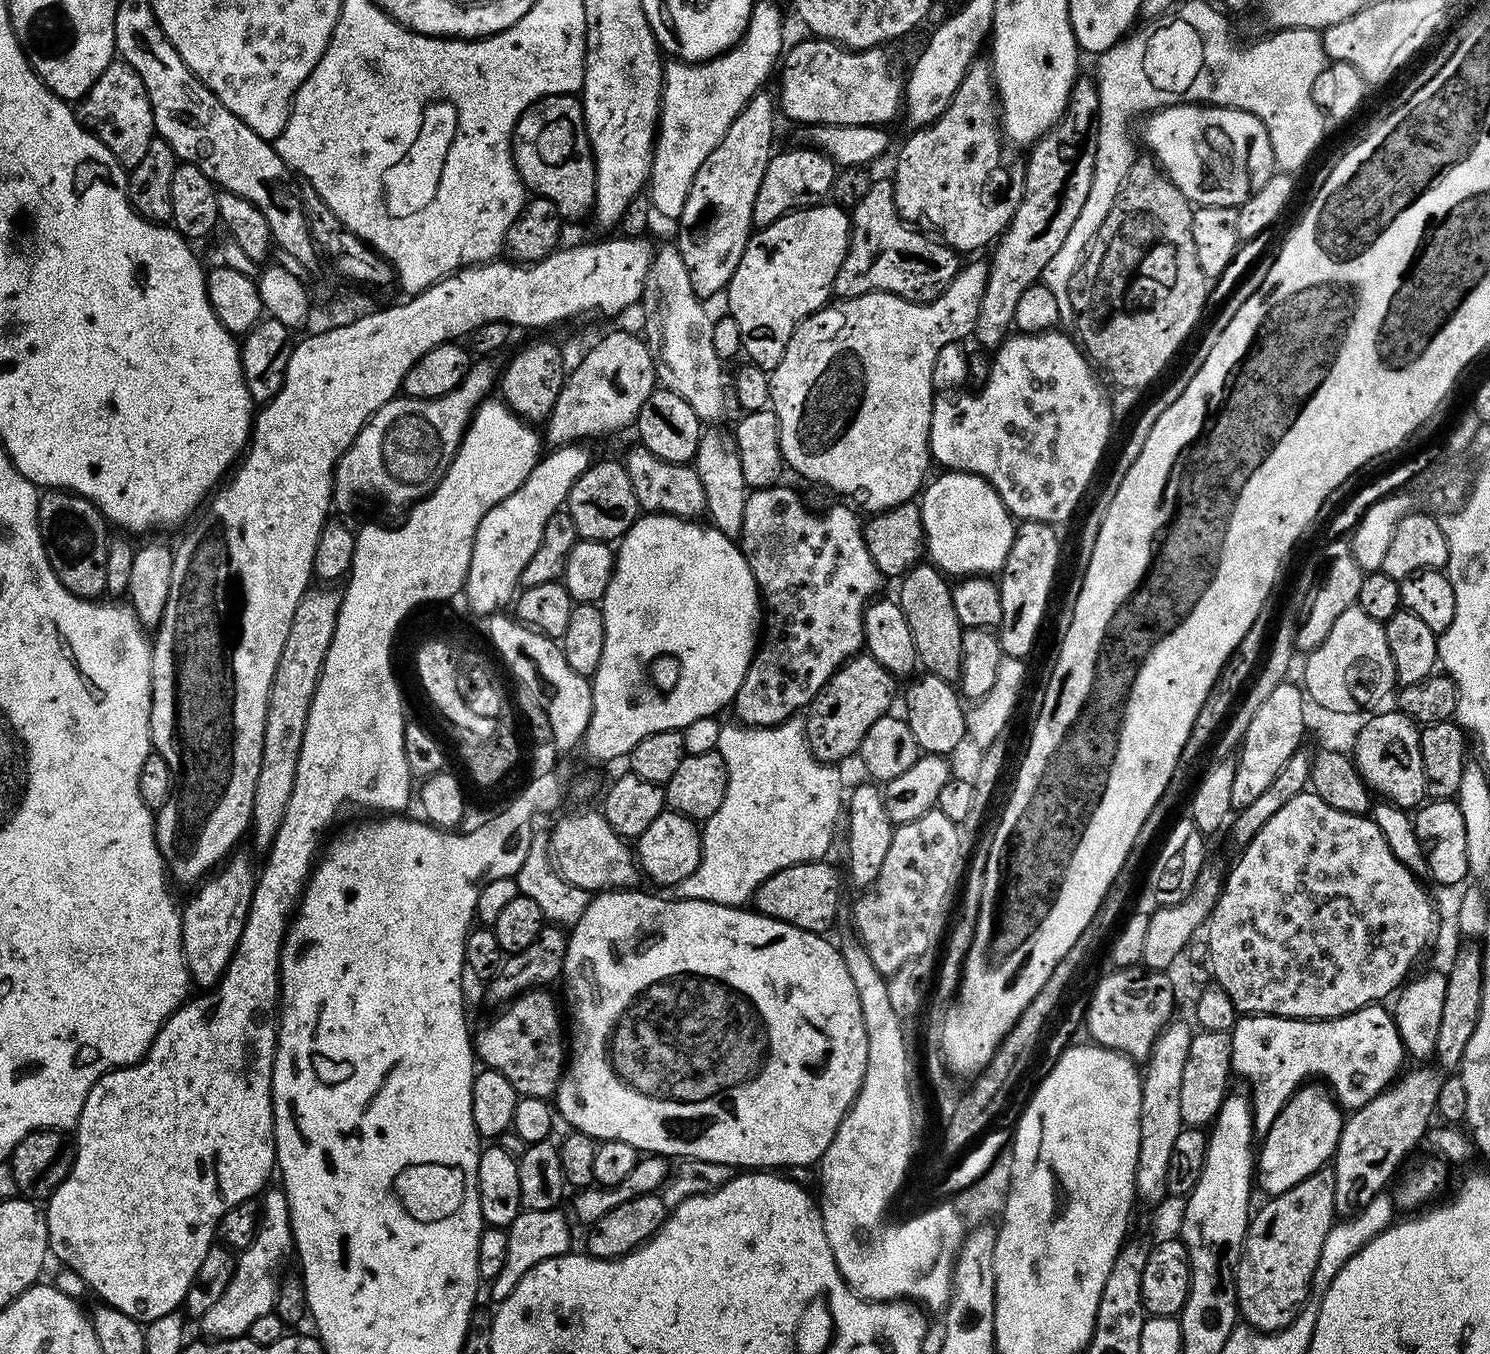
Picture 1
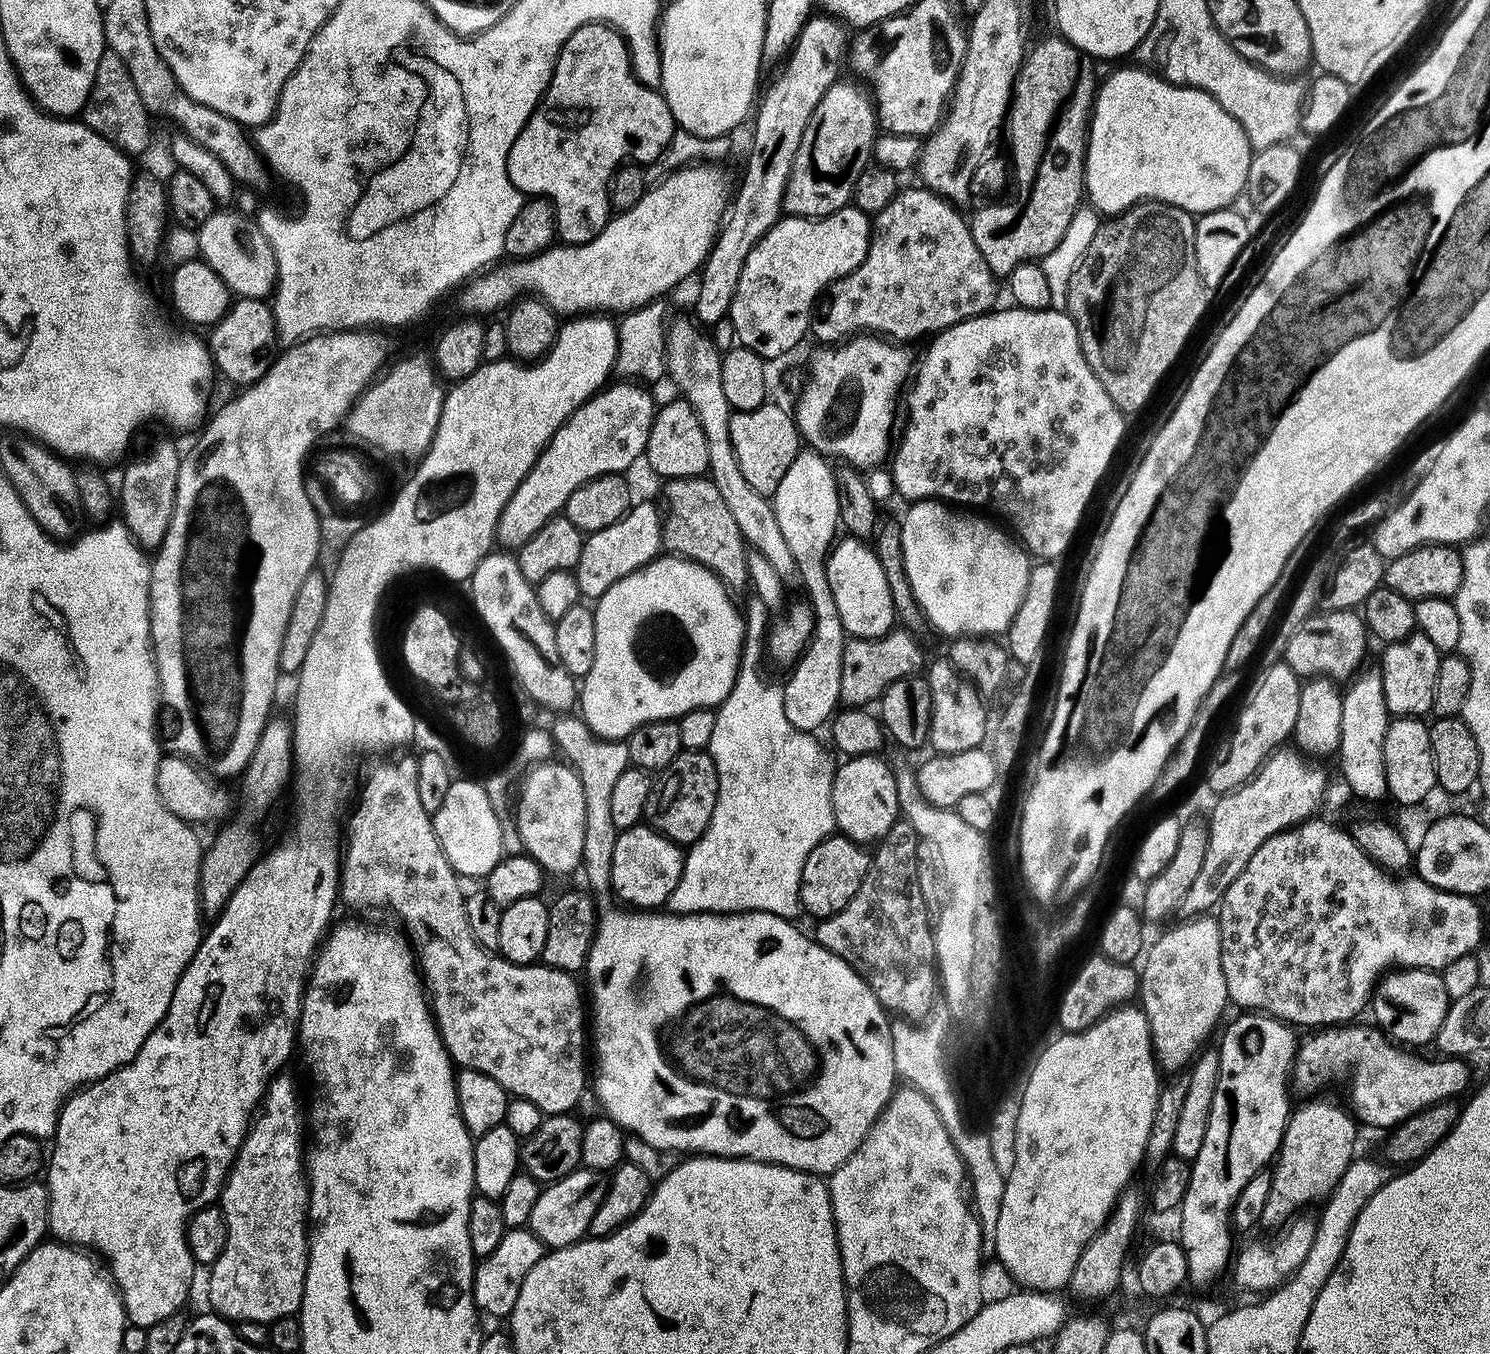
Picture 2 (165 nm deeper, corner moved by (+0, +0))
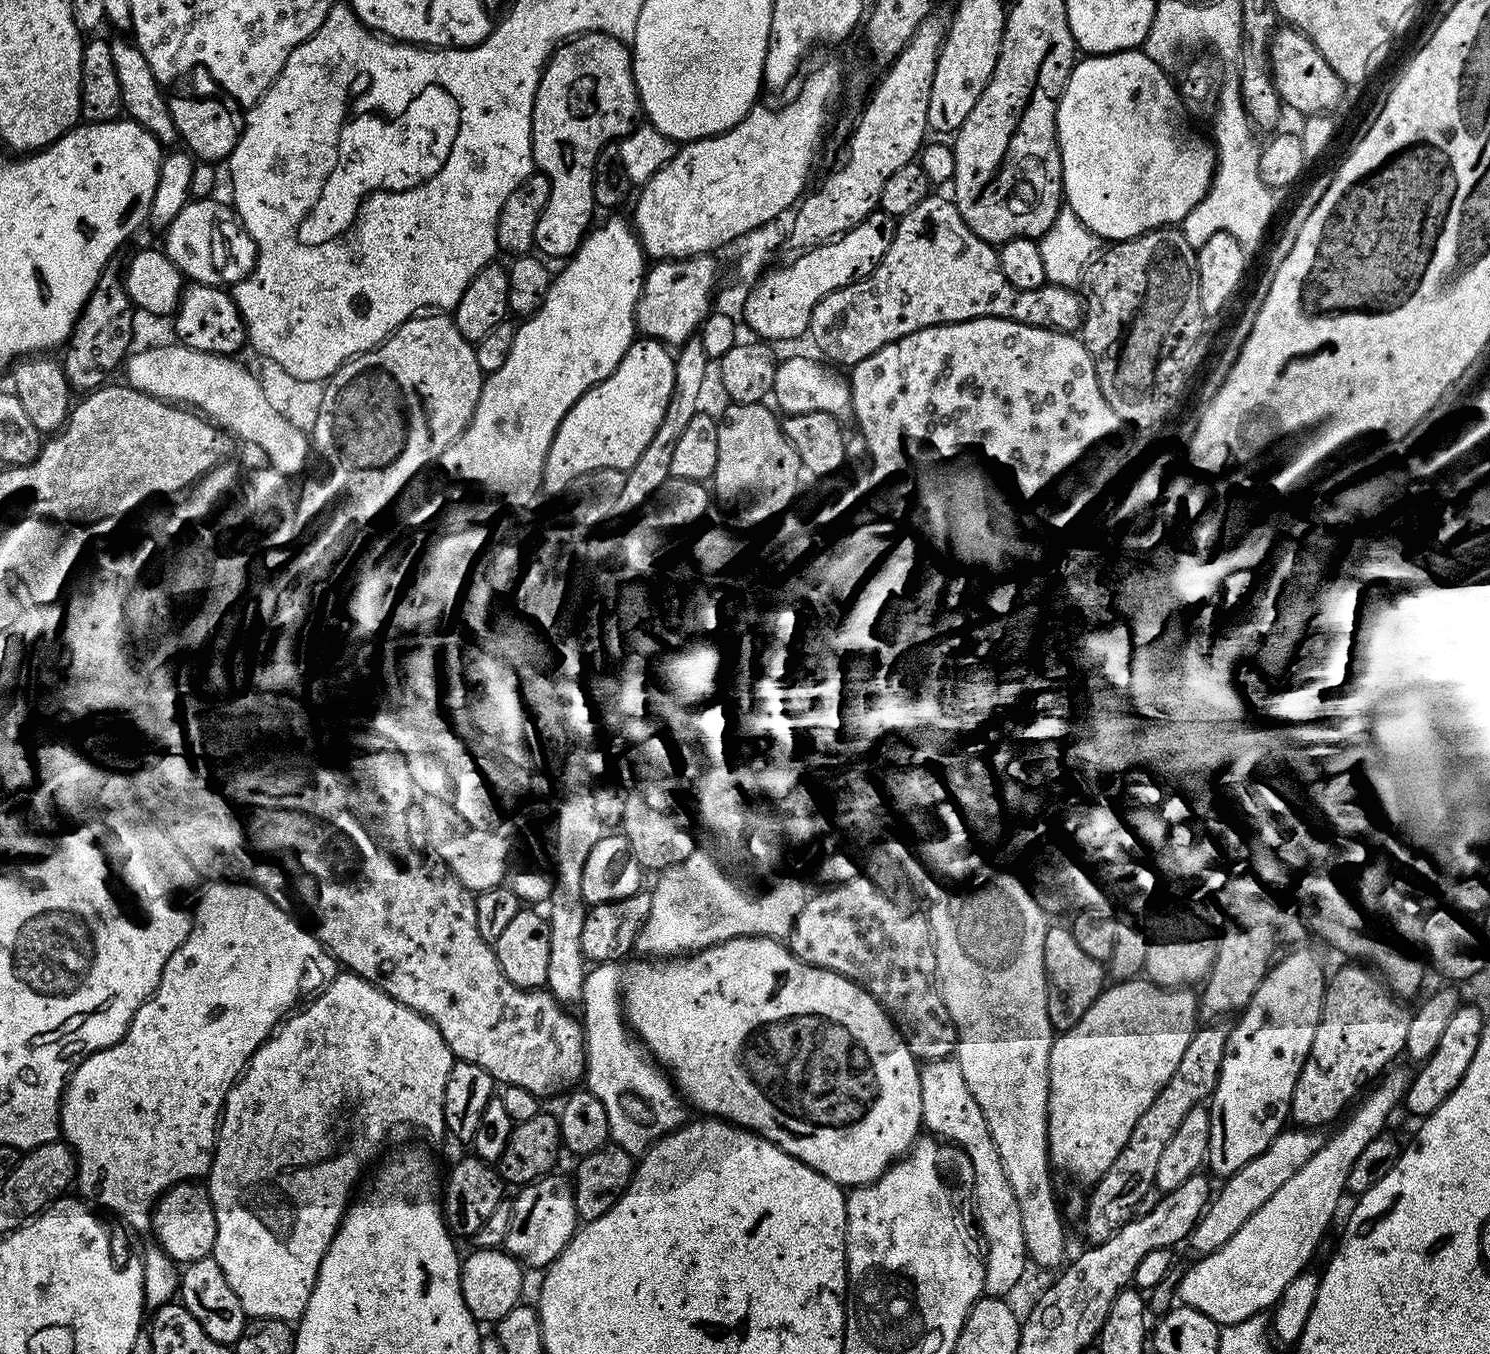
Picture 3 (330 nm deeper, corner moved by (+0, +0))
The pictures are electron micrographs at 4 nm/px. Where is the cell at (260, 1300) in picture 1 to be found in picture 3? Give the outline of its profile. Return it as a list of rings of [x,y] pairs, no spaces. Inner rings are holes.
[[[347,970],[336,975],[319,995],[309,999],[307,1003],[299,1010],[293,1011],[268,1037],[267,1042],[249,1058],[248,1065],[244,1067],[236,1084],[226,1094],[220,1114],[220,1126],[216,1129],[216,1149],[206,1177],[206,1187],[212,1199],[216,1219],[216,1237],[212,1256],[220,1267],[217,1268],[219,1275],[224,1277],[230,1290],[238,1294],[238,1302],[242,1302],[242,1310],[248,1318],[265,1316],[289,1322],[299,1321],[310,1302],[310,1294],[316,1285],[322,1258],[334,1238],[340,1220],[344,1217],[344,1211],[353,1199],[352,1187],[360,1176],[360,1168],[366,1167],[379,1154],[388,1131],[395,1124],[413,1124],[414,1127],[421,1128],[432,1140],[445,1139],[446,1136],[444,1126],[446,1078],[450,1078],[454,1057],[450,1046],[446,1046],[442,1034],[425,1016],[419,1016],[414,1010],[402,1006],[375,984]]]

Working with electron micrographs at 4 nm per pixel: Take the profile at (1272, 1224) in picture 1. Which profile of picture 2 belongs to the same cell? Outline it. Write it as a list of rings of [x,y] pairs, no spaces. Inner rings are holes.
[[[1308,1098],[1305,1104],[1300,1104],[1291,1109],[1288,1125],[1284,1127],[1284,1133],[1282,1134],[1282,1142],[1280,1143],[1280,1148],[1276,1151],[1274,1157],[1274,1163],[1271,1165],[1270,1173],[1272,1181],[1270,1182],[1269,1196],[1265,1199],[1265,1208],[1262,1210],[1260,1216],[1261,1221],[1264,1224],[1276,1224],[1275,1226],[1280,1226],[1285,1223],[1289,1218],[1295,1217],[1297,1213],[1301,1210],[1299,1208],[1304,1208],[1307,1204],[1312,1204],[1317,1200],[1317,1202],[1323,1201],[1327,1196],[1329,1196],[1334,1190],[1334,1186],[1338,1186],[1338,1182],[1342,1178],[1342,1174],[1346,1174],[1346,1166],[1350,1166],[1350,1162],[1357,1155],[1356,1152],[1356,1128],[1358,1129],[1358,1121],[1351,1111],[1347,1107],[1344,1108],[1340,1104],[1335,1104],[1332,1100],[1312,1100],[1316,1098]]]

